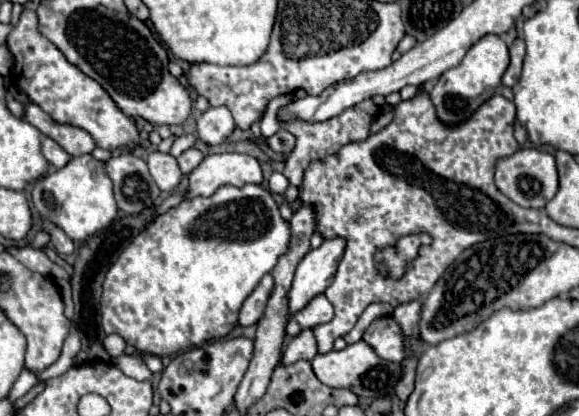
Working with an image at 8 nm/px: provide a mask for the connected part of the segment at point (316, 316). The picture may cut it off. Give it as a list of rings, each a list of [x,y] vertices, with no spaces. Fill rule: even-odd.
[[[318,294],[318,296],[314,296],[314,300],[310,300],[310,304],[306,304],[306,308],[302,308],[290,316],[286,334],[296,336],[300,330],[314,328],[318,324],[326,324],[332,318],[334,318],[334,306],[330,304],[330,300],[326,300],[324,294]]]

